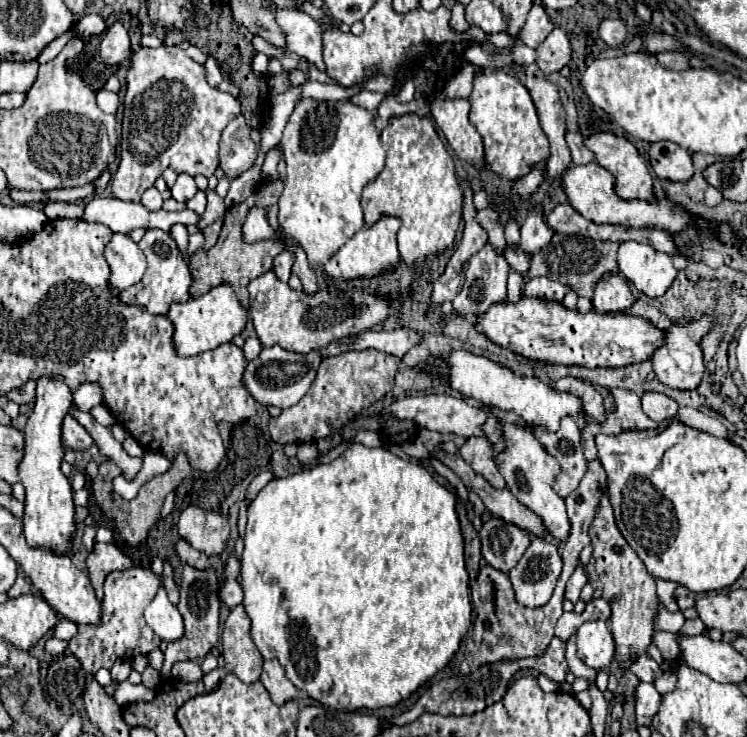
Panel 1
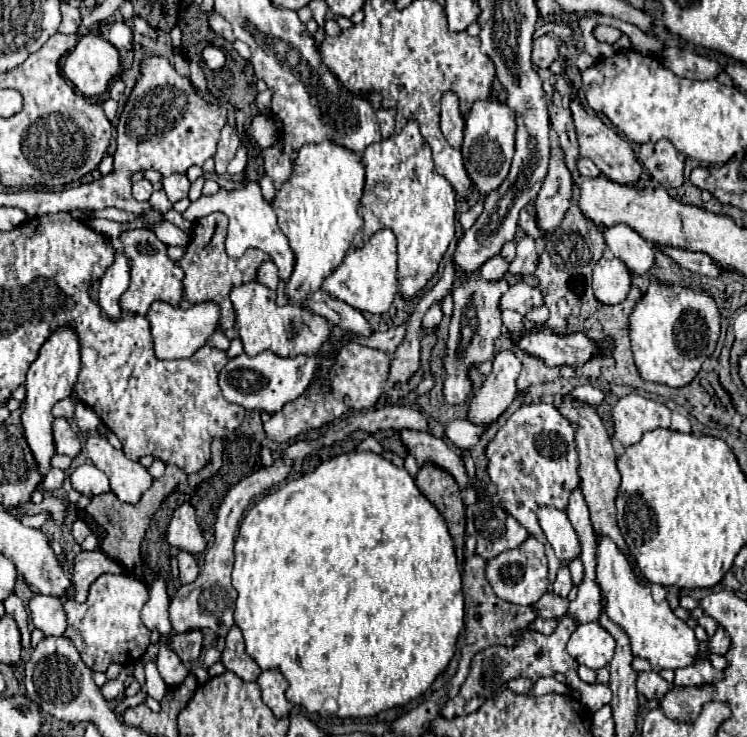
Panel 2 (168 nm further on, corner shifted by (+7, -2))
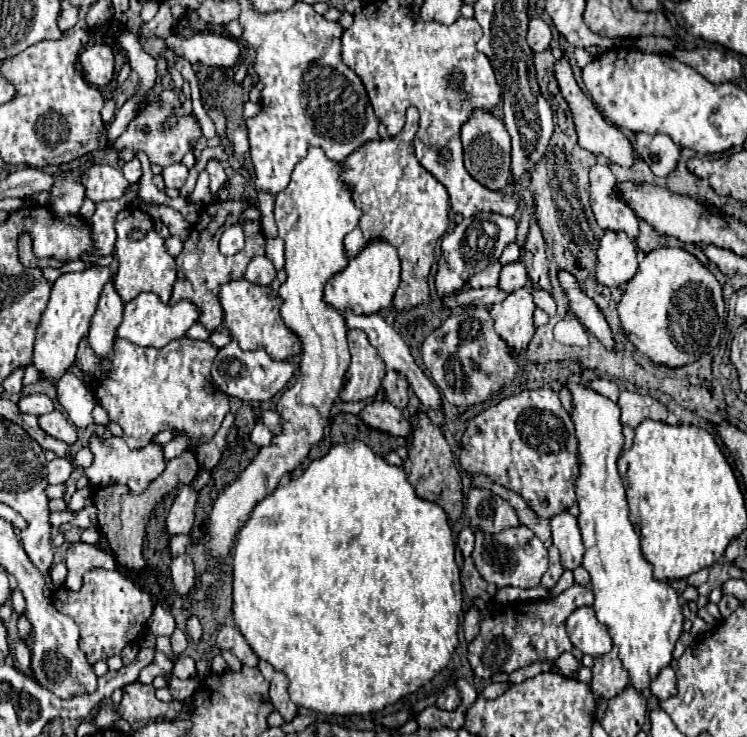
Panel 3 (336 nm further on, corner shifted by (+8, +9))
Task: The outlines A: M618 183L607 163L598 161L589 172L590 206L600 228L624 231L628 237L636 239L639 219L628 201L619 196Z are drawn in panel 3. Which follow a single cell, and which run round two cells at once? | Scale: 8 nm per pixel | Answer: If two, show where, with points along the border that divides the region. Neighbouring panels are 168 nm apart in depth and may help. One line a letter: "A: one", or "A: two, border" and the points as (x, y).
A: one

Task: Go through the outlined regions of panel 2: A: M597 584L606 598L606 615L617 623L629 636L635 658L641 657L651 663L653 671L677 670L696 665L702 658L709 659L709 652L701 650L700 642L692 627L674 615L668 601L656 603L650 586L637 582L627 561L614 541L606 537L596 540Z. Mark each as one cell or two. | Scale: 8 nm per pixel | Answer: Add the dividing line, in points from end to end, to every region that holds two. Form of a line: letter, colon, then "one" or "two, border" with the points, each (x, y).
A: one

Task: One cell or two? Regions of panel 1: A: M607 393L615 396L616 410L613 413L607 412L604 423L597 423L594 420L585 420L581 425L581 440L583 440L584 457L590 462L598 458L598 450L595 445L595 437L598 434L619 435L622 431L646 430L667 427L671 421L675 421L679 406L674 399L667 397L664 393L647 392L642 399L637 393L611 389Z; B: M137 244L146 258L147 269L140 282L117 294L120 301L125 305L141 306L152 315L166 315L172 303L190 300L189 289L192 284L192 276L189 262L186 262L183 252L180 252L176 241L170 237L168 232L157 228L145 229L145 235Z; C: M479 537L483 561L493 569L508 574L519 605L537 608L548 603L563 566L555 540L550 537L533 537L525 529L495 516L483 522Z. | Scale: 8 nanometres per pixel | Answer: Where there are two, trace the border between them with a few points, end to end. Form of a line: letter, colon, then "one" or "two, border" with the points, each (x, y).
A: two, border (641, 399), (641, 410), (651, 420), (661, 421), (671, 417), (674, 418)
B: one
C: two, border (533, 537), (515, 565), (507, 573)

